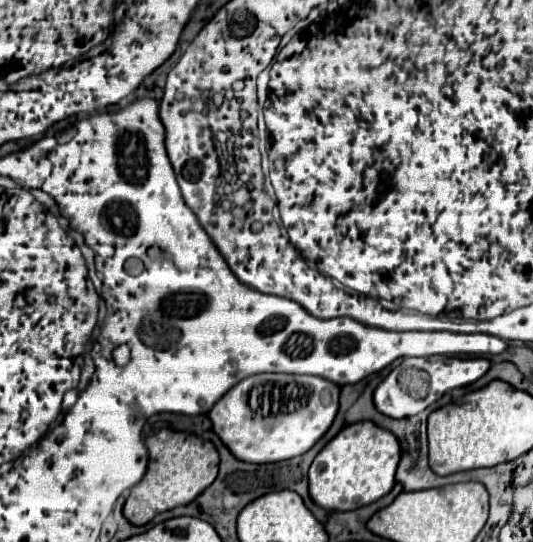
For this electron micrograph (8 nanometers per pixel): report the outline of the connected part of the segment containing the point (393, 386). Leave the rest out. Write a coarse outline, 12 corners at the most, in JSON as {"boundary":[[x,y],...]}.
{"boundary":[[405,357],[375,389],[383,415],[429,407],[429,395],[487,373],[485,357]]}

